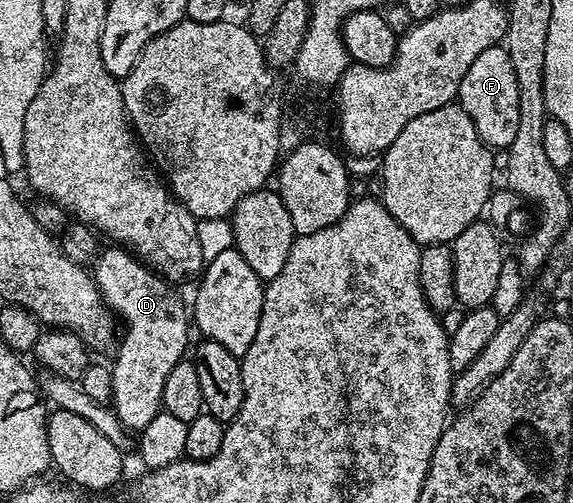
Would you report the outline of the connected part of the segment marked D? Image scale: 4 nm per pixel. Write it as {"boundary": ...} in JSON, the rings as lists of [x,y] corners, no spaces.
{"boundary":[[[110,245],[107,251],[105,248],[92,274],[106,306],[121,322],[122,319],[126,322],[126,332],[123,335],[121,332],[118,352],[110,367],[114,394],[112,410],[131,432],[141,433],[162,411],[164,381],[168,373],[172,373],[172,365],[176,365],[191,346],[192,319],[187,304],[185,307],[174,292],[177,290],[121,245]]]}

